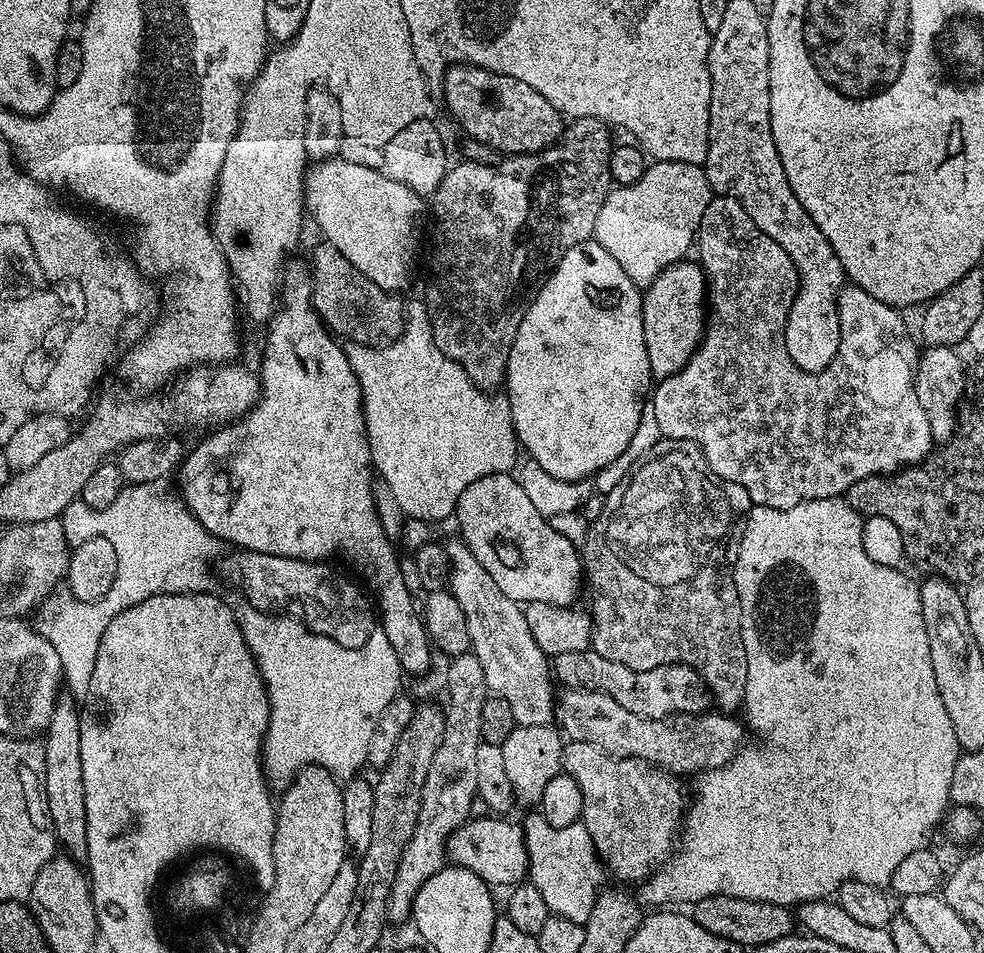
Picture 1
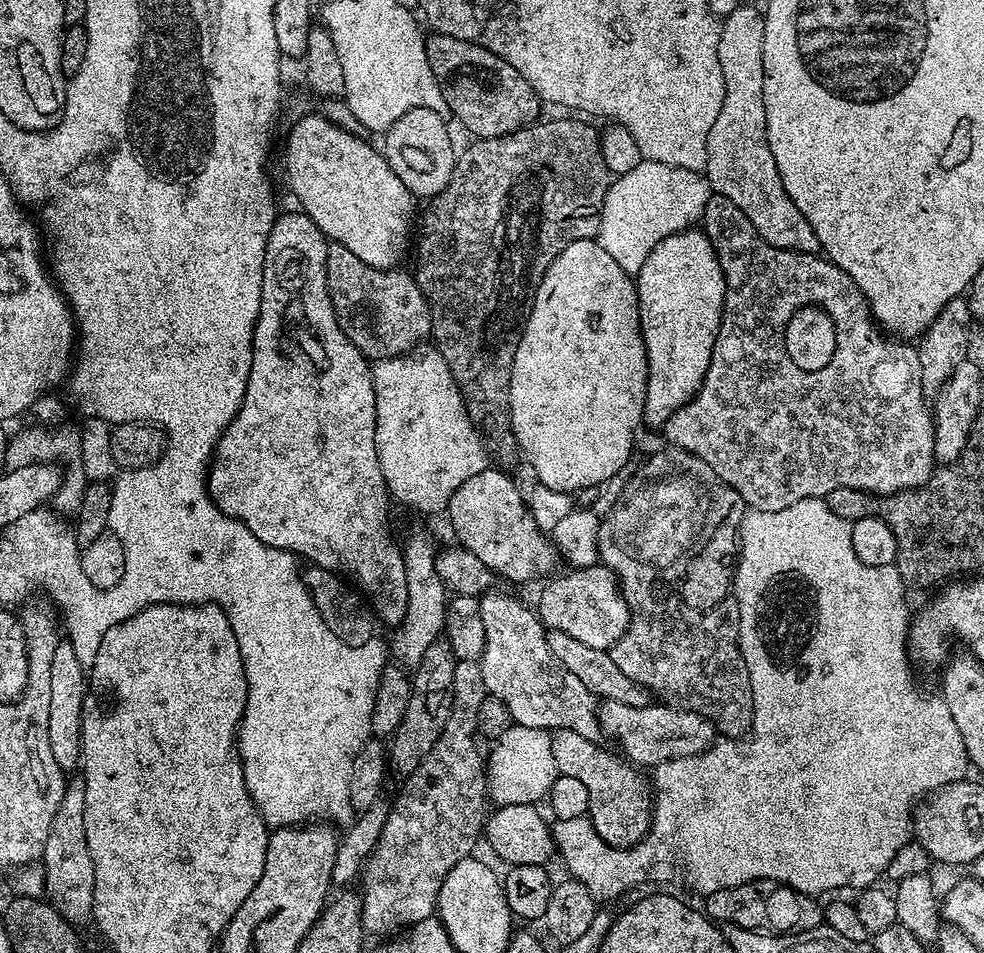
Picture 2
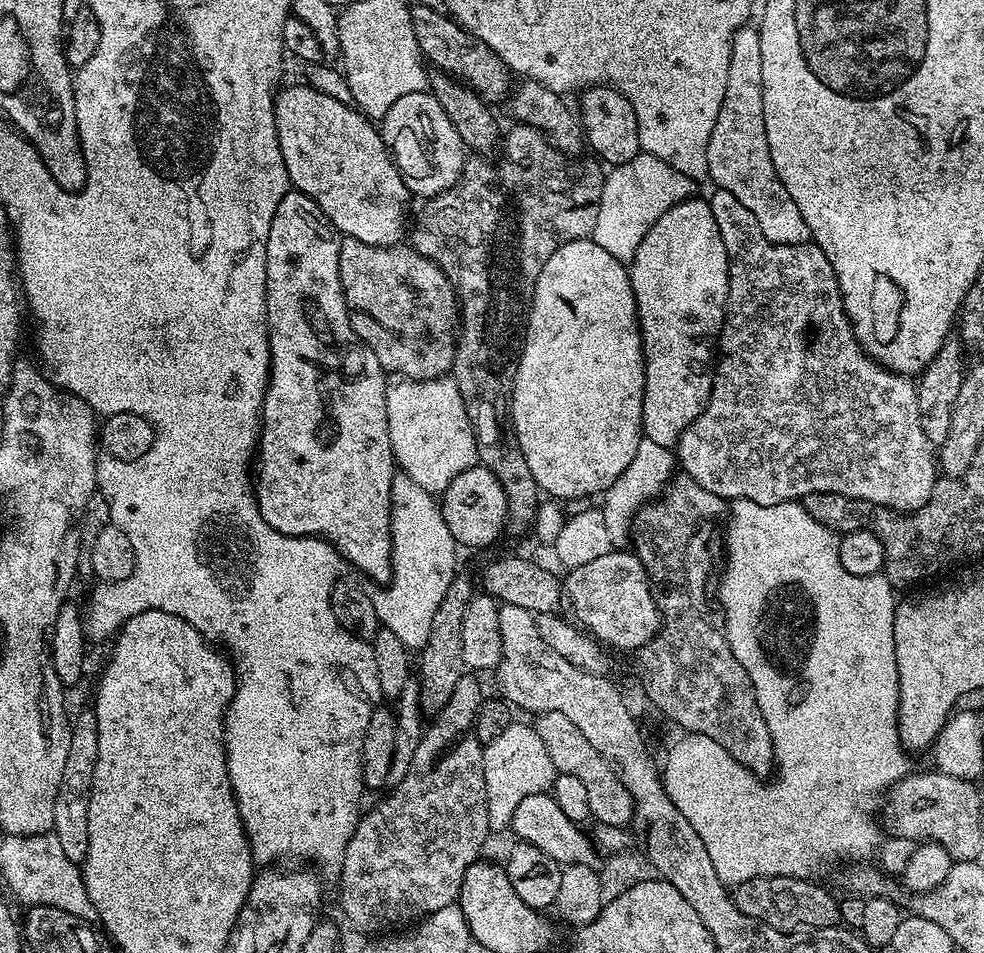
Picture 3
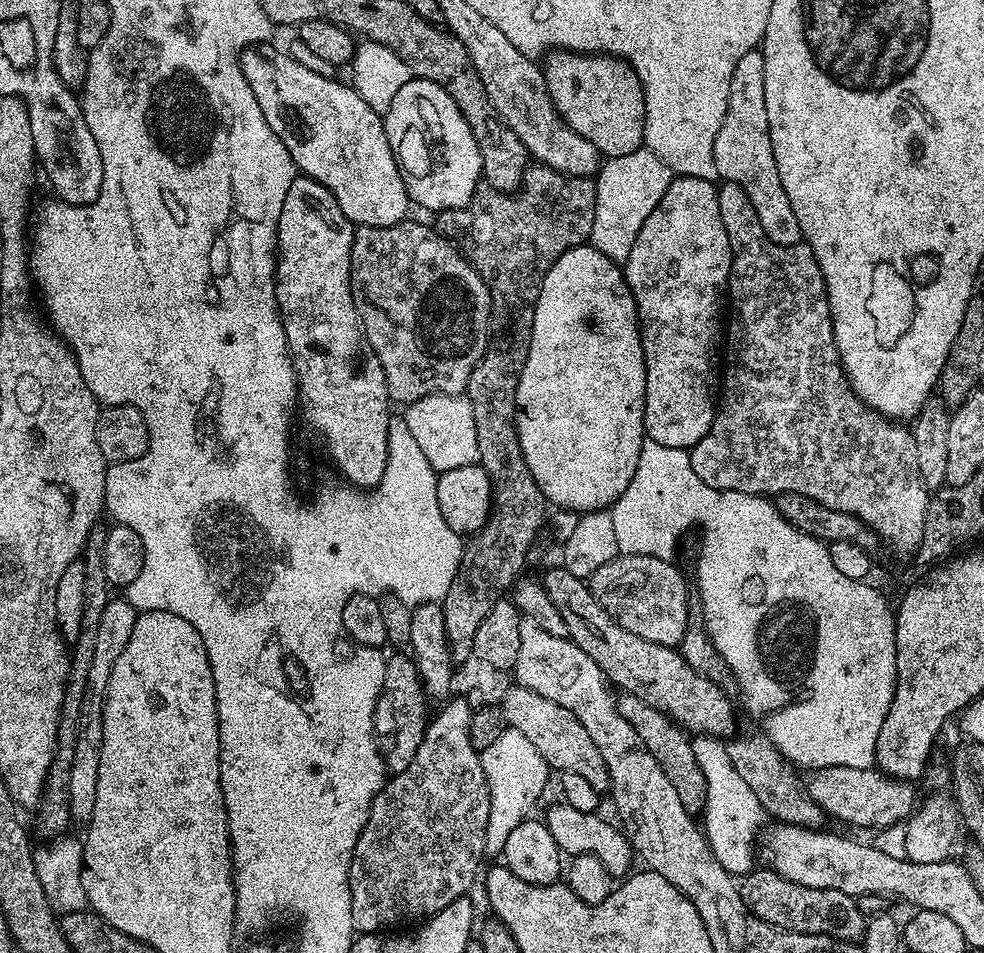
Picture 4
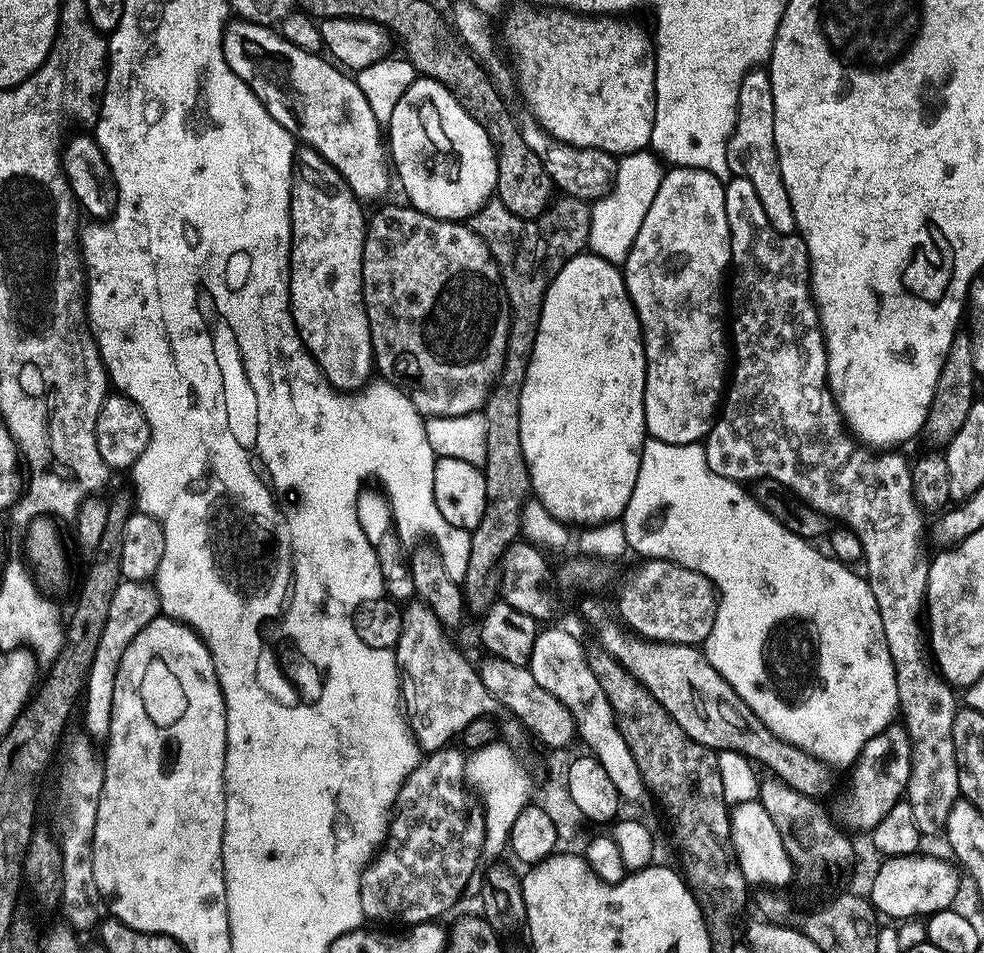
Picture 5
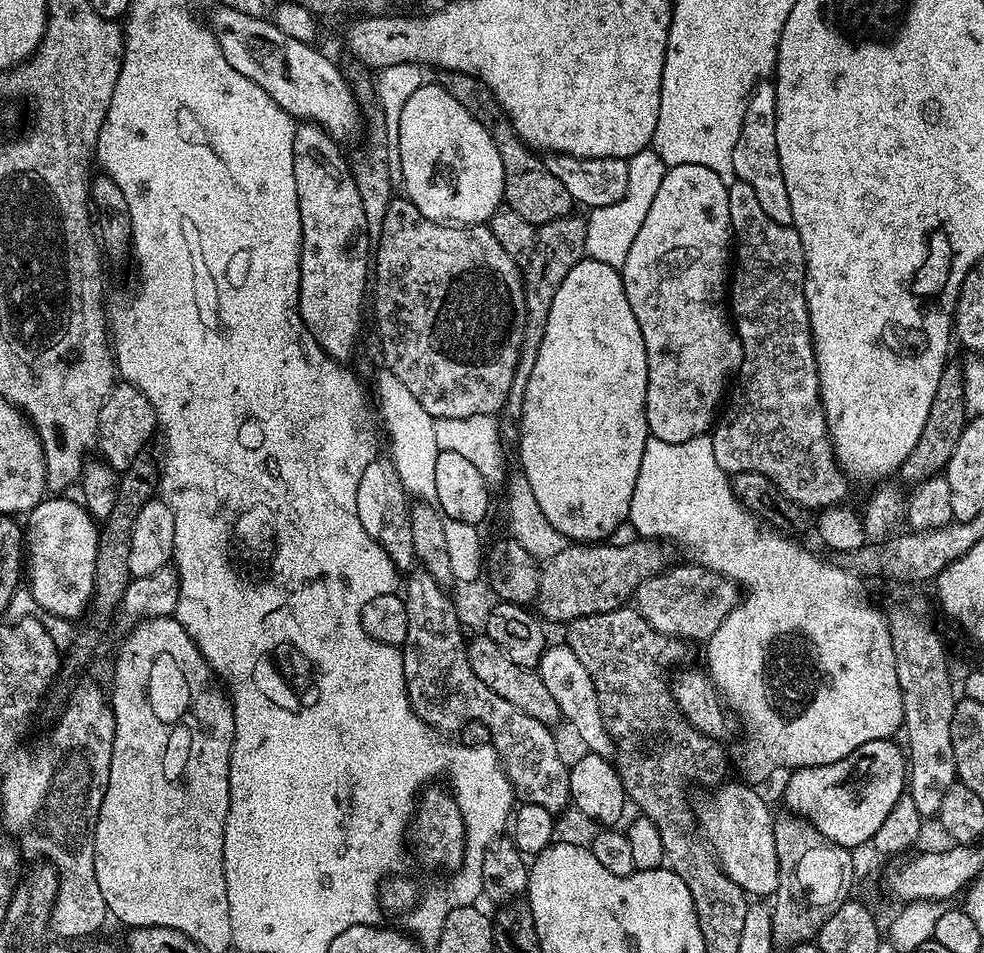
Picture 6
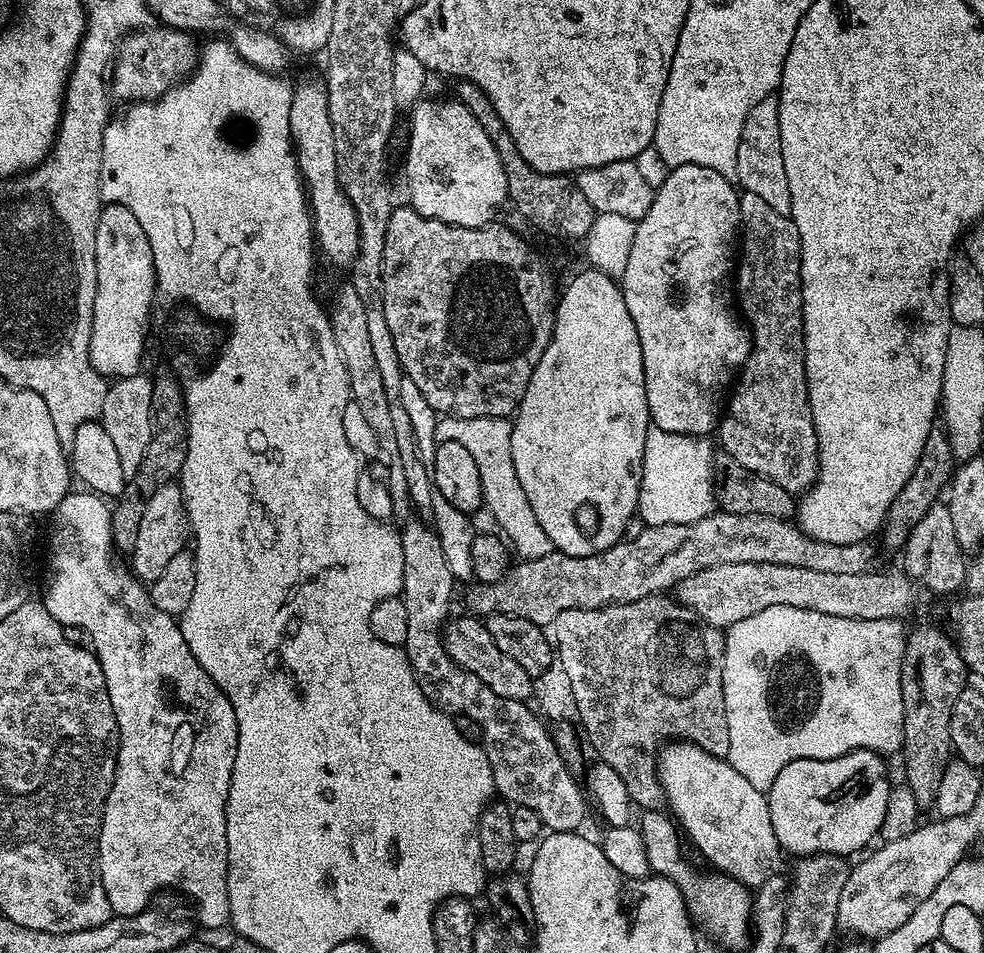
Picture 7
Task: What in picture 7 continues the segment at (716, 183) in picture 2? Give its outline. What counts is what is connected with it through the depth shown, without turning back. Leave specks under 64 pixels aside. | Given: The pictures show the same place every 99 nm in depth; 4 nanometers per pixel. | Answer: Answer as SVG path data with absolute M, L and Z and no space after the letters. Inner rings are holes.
M775 95L762 98L746 122L742 122L742 134L738 142L738 170L736 180L739 187L750 194L759 194L766 206L778 210L778 214L791 216L790 182L786 182L786 162L782 162L782 134L778 126L779 99Z

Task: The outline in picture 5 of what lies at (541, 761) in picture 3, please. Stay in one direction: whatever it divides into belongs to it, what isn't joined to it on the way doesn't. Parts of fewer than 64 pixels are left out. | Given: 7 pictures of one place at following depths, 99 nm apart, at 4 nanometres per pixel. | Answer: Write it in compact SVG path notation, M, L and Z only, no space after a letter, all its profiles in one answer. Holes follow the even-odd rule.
M495 742L490 745L482 746L480 749L473 751L466 760L466 775L469 785L474 789L484 809L484 830L486 833L486 848L489 853L493 852L493 857L500 858L503 852L508 848L508 835L514 826L514 821L518 819L518 814L533 799L534 786L532 790L532 776L528 773L528 768L522 761L516 757L516 752L508 744Z

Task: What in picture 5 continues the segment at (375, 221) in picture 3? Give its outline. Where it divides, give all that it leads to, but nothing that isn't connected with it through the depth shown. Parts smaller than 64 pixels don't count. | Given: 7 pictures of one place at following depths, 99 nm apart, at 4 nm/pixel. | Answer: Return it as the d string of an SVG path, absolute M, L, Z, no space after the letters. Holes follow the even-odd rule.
M239 18L233 19L225 27L224 57L230 66L230 70L234 74L238 74L238 78L242 78L242 82L246 82L246 86L250 86L250 90L259 98L262 106L266 106L270 118L274 118L274 122L278 122L278 126L285 128L292 135L293 140L299 142L301 145L312 148L317 155L328 162L336 170L336 173L348 183L350 190L356 196L357 200L367 202L367 200L376 200L379 196L387 194L388 172L390 176L390 156L386 151L386 140L382 135L382 125L378 122L378 118L374 118L374 110L370 110L370 102L366 102L366 94L362 94L362 90L356 85L355 79L347 71L341 70L331 59L325 58L323 55L307 52L306 50L298 50L298 46L294 46L285 36L280 35L275 27L266 24L252 24L248 20Z

